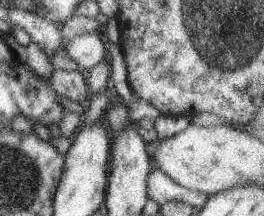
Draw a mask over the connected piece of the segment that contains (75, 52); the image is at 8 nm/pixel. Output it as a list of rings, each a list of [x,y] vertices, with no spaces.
[[[84,32],[71,35],[70,38],[69,41],[66,40],[67,45],[61,45],[61,48],[65,49],[67,57],[73,60],[82,72],[89,71],[103,59],[106,51],[96,33]]]

